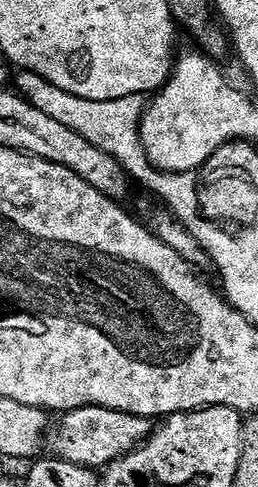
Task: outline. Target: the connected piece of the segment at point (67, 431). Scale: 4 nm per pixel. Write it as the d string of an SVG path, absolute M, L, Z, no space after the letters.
M79 407L65 411L55 420L54 426L46 436L46 447L55 458L65 459L74 465L106 469L122 456L141 447L151 437L154 423L147 415L122 413L118 409L105 407Z

